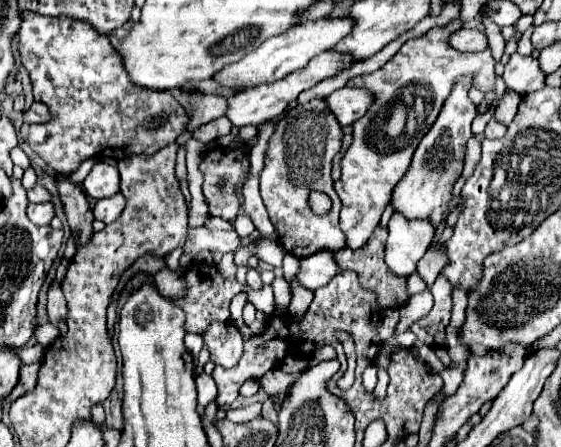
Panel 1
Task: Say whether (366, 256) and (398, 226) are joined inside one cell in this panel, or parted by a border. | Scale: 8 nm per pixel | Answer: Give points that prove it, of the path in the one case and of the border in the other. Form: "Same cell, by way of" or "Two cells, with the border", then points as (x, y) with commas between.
Two cells, with the border (386, 228), (388, 229), (388, 237), (385, 243), (384, 250), (385, 263), (389, 266), (389, 269), (395, 275), (400, 275), (401, 277), (406, 278)

